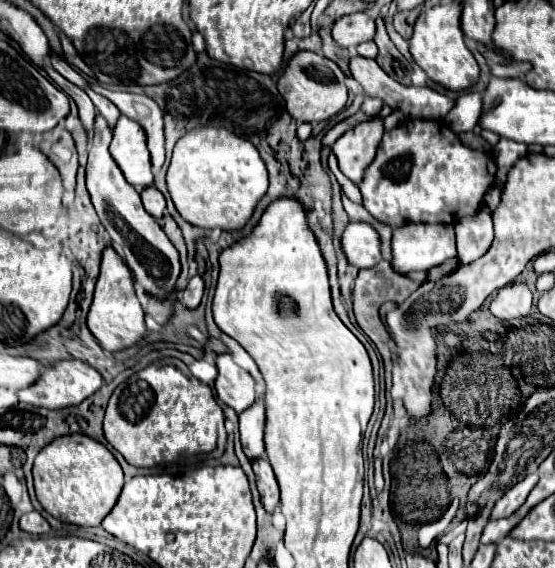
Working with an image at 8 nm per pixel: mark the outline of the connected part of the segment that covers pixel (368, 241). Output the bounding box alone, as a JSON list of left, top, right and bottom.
[340,223,382,269]

